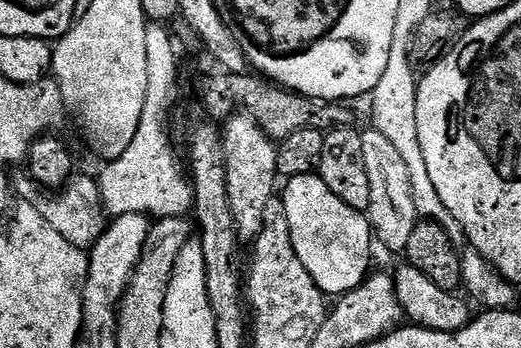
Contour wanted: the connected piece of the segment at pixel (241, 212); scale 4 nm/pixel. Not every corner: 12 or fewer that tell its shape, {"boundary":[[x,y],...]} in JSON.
{"boundary":[[248,111],[224,121],[227,194],[240,243],[279,188],[277,144]]}

